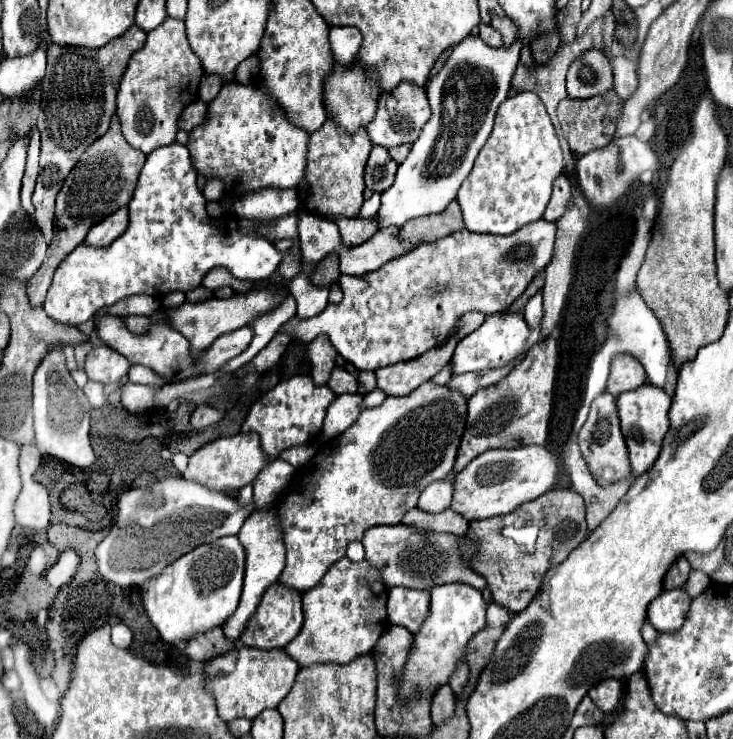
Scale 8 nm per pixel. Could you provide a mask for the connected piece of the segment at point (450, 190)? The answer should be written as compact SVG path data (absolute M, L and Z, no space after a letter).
M468 35L468 37L464 37L464 41L460 41L452 47L452 51L450 51L448 59L444 61L444 65L440 67L440 71L436 75L432 75L424 87L428 101L430 101L432 117L420 131L420 137L414 141L410 155L404 159L404 163L400 163L394 185L382 193L382 205L380 205L380 211L376 213L380 229L390 227L390 225L402 227L410 219L442 213L448 207L448 203L456 199L456 193L458 193L462 181L472 171L472 165L474 165L480 149L484 147L486 139L492 133L494 115L496 115L500 103L508 97L510 81L512 81L516 65L518 65L520 47L522 47L520 41L516 41L508 49L488 47L478 35Z

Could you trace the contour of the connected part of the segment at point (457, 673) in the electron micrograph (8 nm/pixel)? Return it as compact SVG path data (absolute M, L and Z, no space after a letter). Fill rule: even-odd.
M461 662L452 674L449 685L454 694L458 697L462 693L462 689L466 685L469 677L469 667L466 662Z

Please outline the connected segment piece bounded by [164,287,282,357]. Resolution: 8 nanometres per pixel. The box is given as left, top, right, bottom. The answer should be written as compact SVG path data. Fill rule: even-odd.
M262 287L262 289L252 289L248 293L238 293L230 299L216 299L214 297L214 299L206 299L202 303L184 303L176 309L164 309L164 311L170 317L172 325L190 341L192 349L200 357L200 353L204 353L220 335L248 325L248 321L252 317L256 317L258 313L266 313L270 309L276 309L280 299L282 299L280 291L272 291L270 287Z

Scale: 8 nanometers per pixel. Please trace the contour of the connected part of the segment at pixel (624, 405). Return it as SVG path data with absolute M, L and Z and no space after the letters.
M650 383L626 391L618 397L618 411L620 411L620 425L622 425L622 435L626 439L628 451L630 451L630 463L632 463L632 475L644 475L656 461L660 449L662 449L662 439L666 431L670 429L668 421L668 409L672 405L670 395L664 393L664 389L654 387Z

